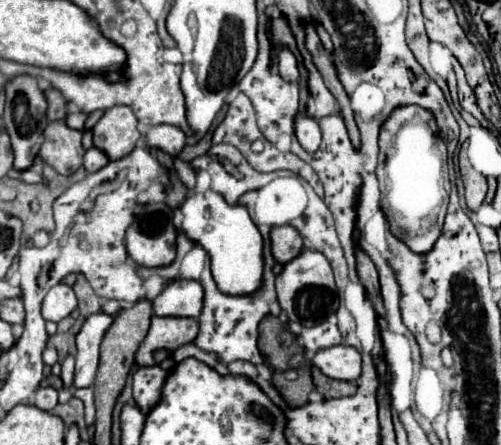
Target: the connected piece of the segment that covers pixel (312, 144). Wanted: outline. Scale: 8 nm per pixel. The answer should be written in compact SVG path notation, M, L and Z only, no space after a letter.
M298 115L296 117L296 137L300 141L300 145L308 151L314 153L320 147L320 127L318 121L306 115Z

